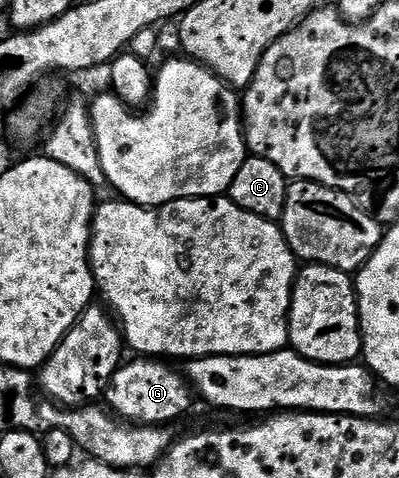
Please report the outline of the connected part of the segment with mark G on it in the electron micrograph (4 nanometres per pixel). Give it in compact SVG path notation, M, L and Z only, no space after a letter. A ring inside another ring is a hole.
M162 358L130 359L118 367L116 374L108 382L104 400L107 400L105 403L109 411L132 424L173 425L173 420L180 419L190 408L192 388L187 377L170 365L173 363Z

